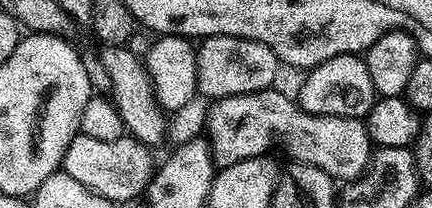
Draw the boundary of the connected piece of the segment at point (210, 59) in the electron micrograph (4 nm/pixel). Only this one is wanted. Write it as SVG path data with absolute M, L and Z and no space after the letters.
M205 37L197 45L199 79L198 92L210 99L256 93L272 88L281 70L279 56L265 43L244 37Z

